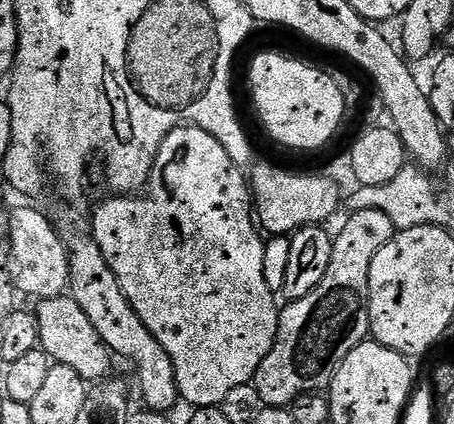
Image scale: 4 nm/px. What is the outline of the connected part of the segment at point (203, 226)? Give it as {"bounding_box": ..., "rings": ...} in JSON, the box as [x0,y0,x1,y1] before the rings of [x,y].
{"bounding_box":[92,126,280,408],"rings":[[[177,126],[166,137],[164,144],[160,144],[150,179],[141,193],[137,196],[110,196],[107,202],[102,202],[95,208],[92,218],[93,237],[104,254],[104,260],[116,275],[121,275],[123,270],[126,270],[126,274],[124,273],[119,280],[124,296],[130,301],[132,308],[135,309],[144,326],[148,328],[148,332],[164,346],[164,351],[171,357],[181,401],[183,403],[186,401],[190,408],[218,408],[223,405],[221,402],[229,394],[236,393],[241,386],[249,387],[254,381],[254,374],[260,368],[264,356],[272,352],[272,344],[276,340],[278,331],[280,306],[279,303],[274,303],[276,294],[270,290],[267,281],[264,280],[267,243],[256,225],[256,211],[250,183],[243,167],[237,166],[232,156],[228,156],[224,144],[220,144],[216,136],[204,132],[198,126]]]}

